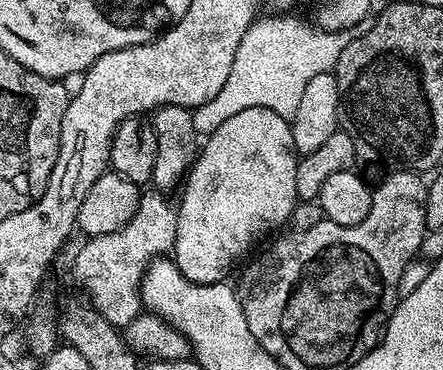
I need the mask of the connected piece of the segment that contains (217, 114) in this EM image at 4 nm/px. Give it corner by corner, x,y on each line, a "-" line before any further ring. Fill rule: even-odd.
272,16
253,22
251,28
242,36
234,64
230,67
230,76
222,84
214,100
192,110
192,119
197,135
213,134
218,124
223,124
230,116
246,108
270,108
278,116
291,120
298,112
302,92
314,76
327,74
335,67
338,56
342,56
348,47
350,38
339,30
323,30
311,22
303,22
292,16

